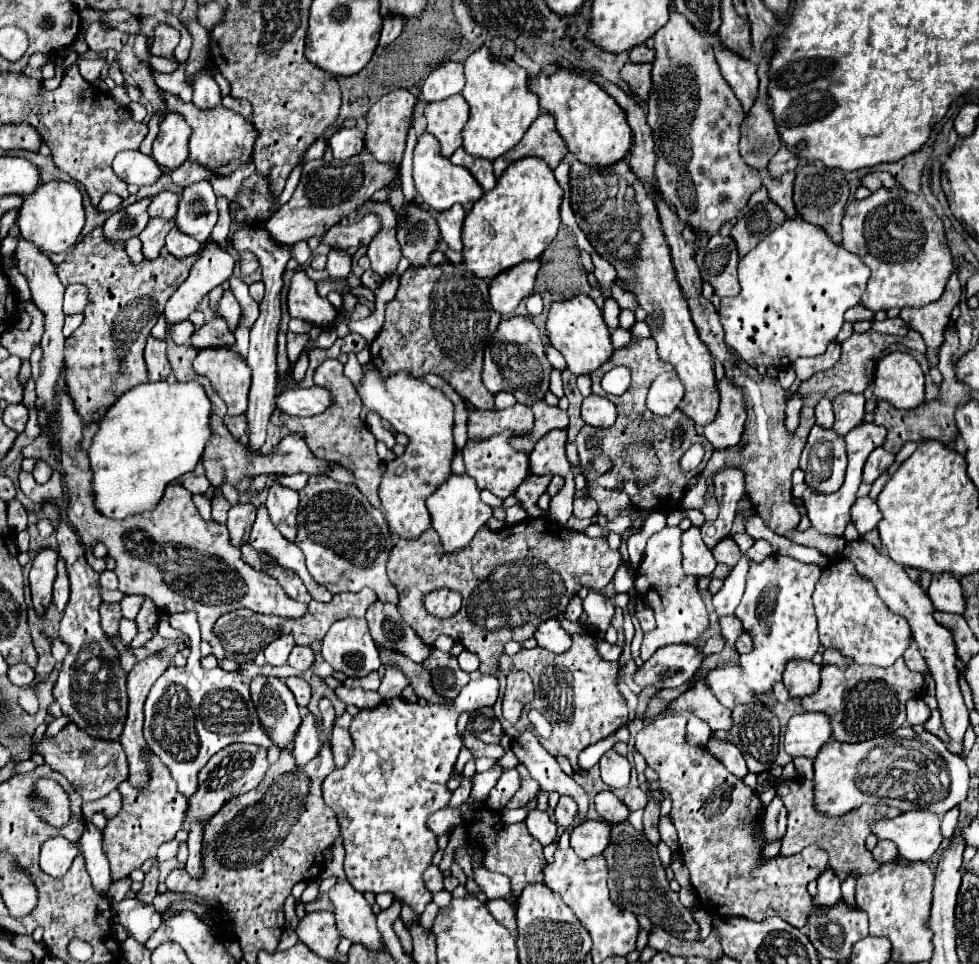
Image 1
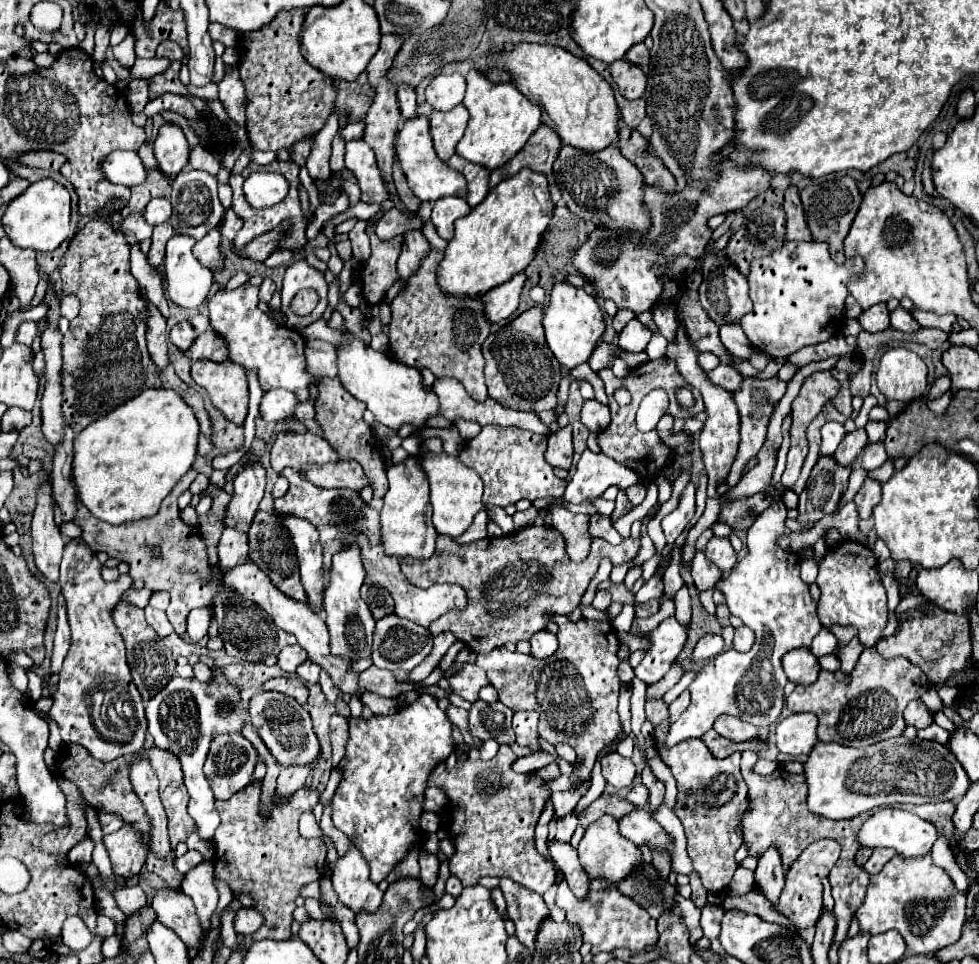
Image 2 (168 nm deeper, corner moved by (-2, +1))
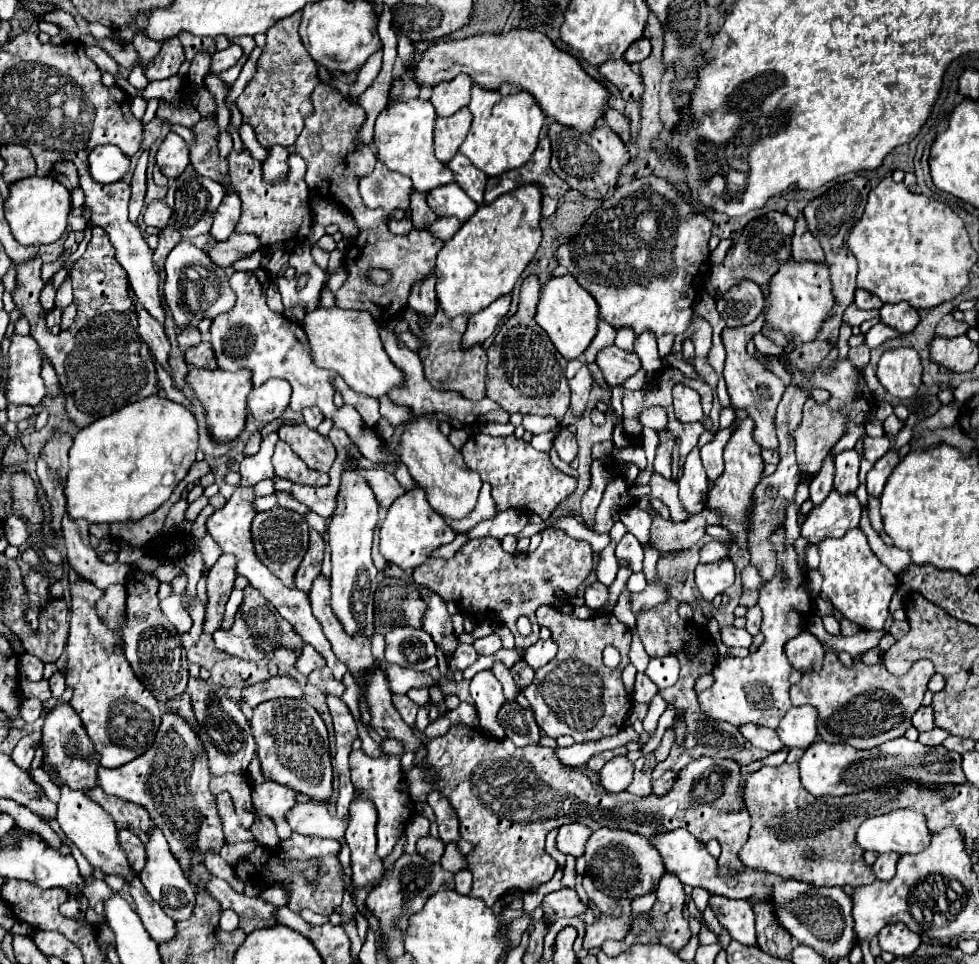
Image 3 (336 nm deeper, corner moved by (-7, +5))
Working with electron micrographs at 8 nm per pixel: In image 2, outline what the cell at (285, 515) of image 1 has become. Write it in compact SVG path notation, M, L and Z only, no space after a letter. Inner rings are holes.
M295 515L279 517L287 525L291 539L297 547L297 559L301 567L301 583L307 593L307 605L313 611L323 607L323 547L319 543L317 529Z

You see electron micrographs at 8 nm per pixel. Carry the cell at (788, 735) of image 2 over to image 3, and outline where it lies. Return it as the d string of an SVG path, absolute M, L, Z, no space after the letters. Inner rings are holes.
M812 705L792 707L778 725L778 737L786 747L808 749L818 737L816 721L818 721L818 713Z

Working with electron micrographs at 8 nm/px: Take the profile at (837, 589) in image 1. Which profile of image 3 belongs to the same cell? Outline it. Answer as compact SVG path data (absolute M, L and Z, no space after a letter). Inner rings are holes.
M852 529L840 539L824 539L820 543L820 571L824 577L822 595L828 597L846 619L862 629L884 629L898 577L884 563L880 563L860 529Z

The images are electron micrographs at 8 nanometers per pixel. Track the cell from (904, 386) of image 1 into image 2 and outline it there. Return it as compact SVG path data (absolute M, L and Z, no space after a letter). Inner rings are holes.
M889 349L877 369L877 387L887 399L913 401L925 393L927 387L927 365L923 359L905 349Z

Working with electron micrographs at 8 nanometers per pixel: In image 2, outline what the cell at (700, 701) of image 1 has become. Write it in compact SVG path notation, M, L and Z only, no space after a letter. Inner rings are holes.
M723 715L719 717L719 721L715 721L715 731L735 743L743 743L743 741L753 741L759 739L759 729L751 723L745 723L737 717L731 715Z

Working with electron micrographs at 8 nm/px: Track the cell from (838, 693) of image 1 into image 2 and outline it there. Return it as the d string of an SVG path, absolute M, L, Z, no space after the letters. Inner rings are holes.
M871 647L861 653L859 663L851 673L851 683L839 683L831 671L821 671L815 683L799 685L787 697L787 709L793 713L815 713L819 717L819 741L835 741L847 747L867 747L901 735L905 729L903 711L907 703L919 699L929 687L931 681L917 665L911 665L911 661L903 657L883 661L877 649Z

